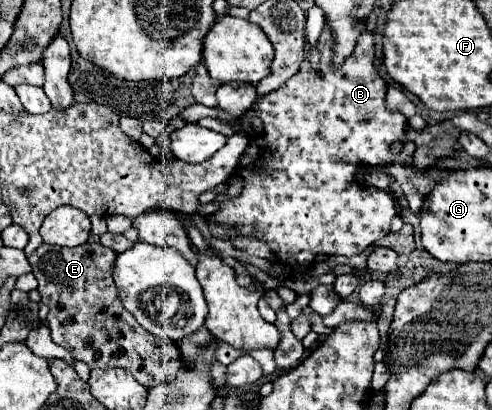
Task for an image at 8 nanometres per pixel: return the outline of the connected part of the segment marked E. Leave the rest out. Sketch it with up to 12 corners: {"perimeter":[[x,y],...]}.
{"perimeter":[[101,243],[31,257],[57,345],[145,385],[183,367],[175,341],[121,307]]}

